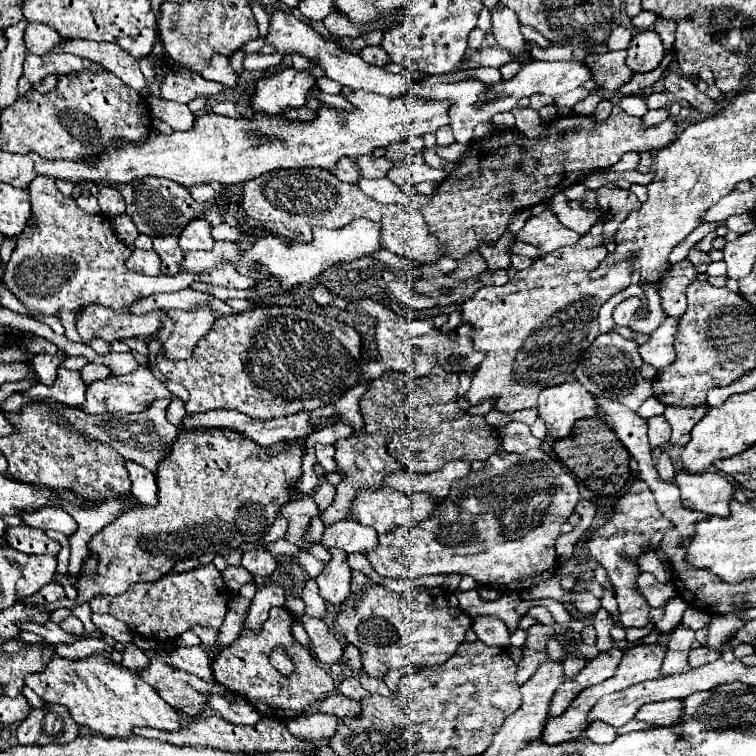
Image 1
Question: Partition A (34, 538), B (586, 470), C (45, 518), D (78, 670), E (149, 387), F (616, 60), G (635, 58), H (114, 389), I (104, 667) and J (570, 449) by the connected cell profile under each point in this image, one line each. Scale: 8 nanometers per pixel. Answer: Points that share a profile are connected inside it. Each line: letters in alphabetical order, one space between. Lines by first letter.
A
B J
C
D I
E H
F
G

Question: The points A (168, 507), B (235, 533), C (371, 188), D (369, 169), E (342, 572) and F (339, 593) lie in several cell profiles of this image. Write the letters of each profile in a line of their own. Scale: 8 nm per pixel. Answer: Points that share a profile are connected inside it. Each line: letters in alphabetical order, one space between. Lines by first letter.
A B
C
D
E F

